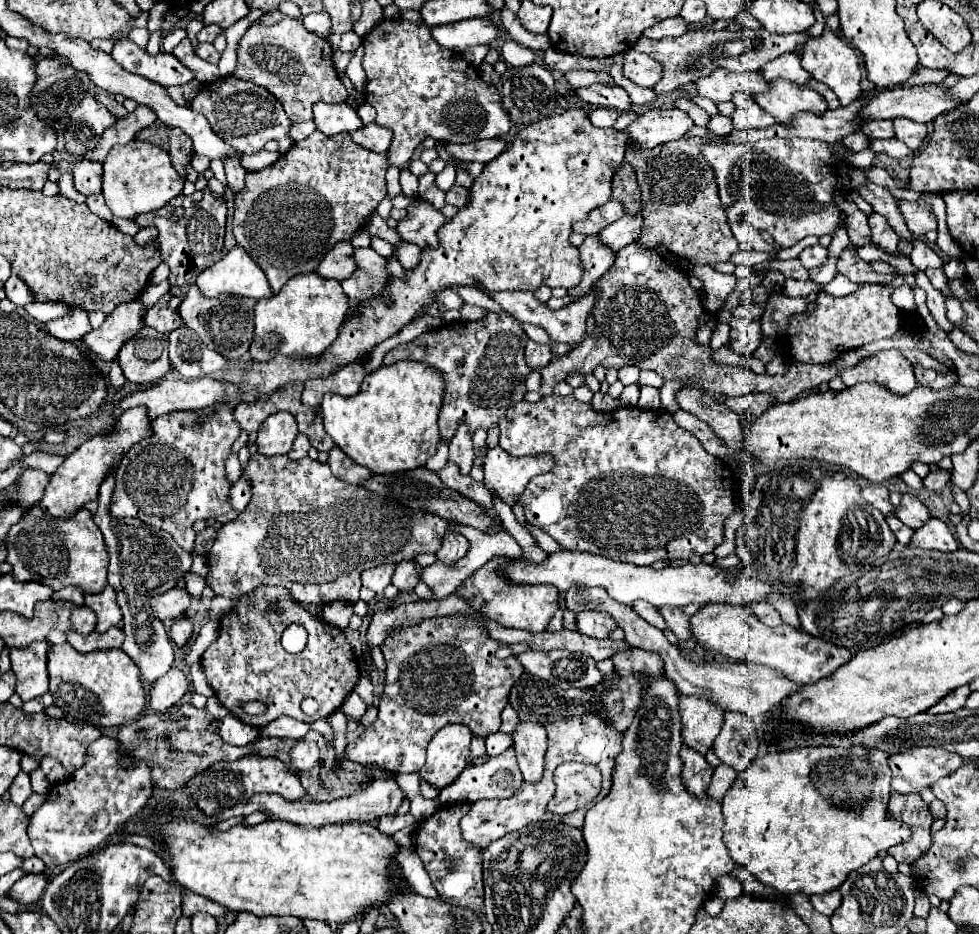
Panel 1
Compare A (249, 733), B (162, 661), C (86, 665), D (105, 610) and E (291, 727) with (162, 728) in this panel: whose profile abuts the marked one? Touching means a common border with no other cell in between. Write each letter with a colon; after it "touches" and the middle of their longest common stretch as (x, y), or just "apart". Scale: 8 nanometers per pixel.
A: touches (226, 741)
B: apart
C: touches (133, 720)
D: apart
E: touches (278, 737)

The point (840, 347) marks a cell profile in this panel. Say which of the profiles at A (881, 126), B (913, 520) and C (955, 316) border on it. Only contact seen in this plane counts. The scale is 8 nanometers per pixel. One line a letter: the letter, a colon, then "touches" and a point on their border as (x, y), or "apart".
A: apart
B: apart
C: apart

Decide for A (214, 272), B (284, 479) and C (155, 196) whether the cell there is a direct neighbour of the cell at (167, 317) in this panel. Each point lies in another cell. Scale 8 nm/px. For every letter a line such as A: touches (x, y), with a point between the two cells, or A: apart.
A: apart
B: apart
C: apart

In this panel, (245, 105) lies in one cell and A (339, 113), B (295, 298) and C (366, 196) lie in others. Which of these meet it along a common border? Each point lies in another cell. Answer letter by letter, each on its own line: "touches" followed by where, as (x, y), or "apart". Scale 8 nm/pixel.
A: apart
B: apart
C: touches (288, 150)

